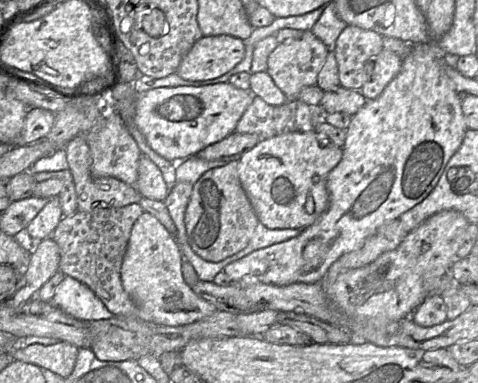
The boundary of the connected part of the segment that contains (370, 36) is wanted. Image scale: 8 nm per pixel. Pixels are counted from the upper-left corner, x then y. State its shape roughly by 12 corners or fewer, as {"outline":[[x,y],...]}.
{"outline":[[346,25],[333,46],[340,86],[360,90],[382,35]]}

